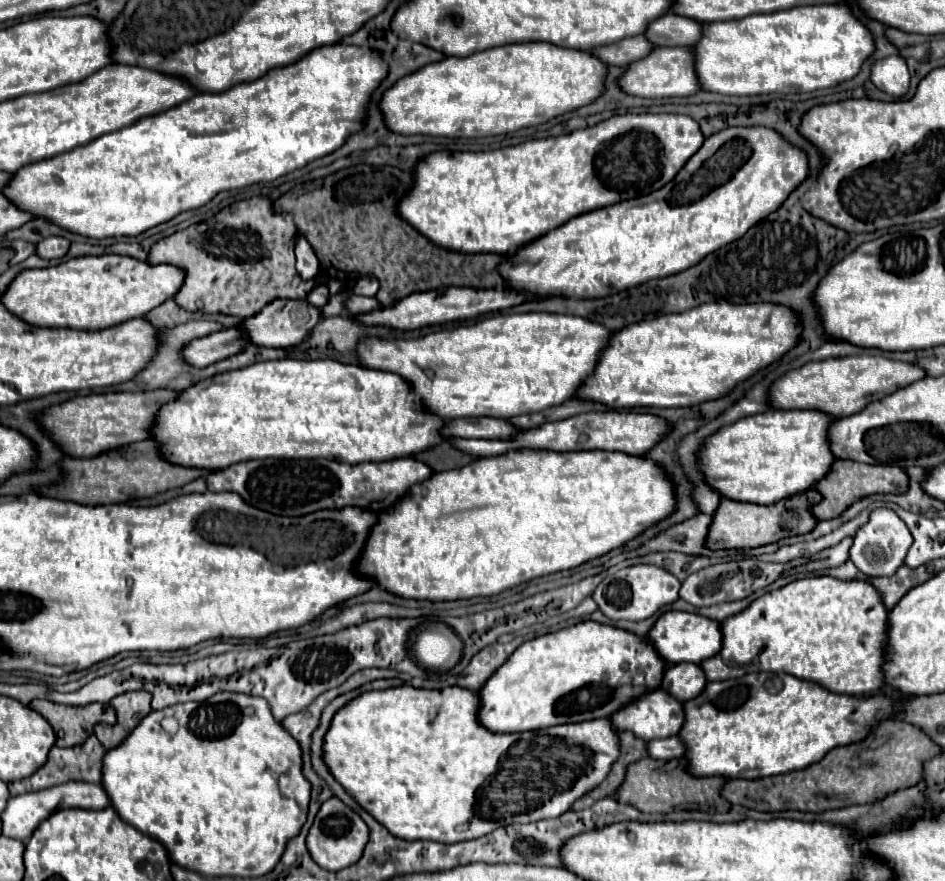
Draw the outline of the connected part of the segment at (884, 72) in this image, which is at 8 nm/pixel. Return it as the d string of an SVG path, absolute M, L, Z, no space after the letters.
M890 55L876 61L870 67L870 81L884 93L892 97L902 97L908 93L910 73L906 61L900 55Z

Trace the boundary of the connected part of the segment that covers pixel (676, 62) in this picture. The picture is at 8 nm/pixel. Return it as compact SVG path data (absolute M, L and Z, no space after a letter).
M658 47L652 49L652 53L648 53L646 57L632 61L622 77L618 79L618 87L628 93L628 95L636 95L636 97L682 97L682 95L692 95L696 93L698 87L698 79L694 73L694 55L690 47Z

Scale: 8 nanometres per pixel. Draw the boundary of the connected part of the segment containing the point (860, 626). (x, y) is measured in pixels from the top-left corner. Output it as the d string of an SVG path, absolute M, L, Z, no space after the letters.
M824 575L792 581L786 587L756 599L742 613L728 617L728 621L722 623L722 635L722 651L700 663L708 681L736 679L746 673L765 671L790 673L794 677L814 681L828 691L846 695L862 695L884 687L882 665L886 661L884 651L888 645L888 609L884 609L880 593L860 579L840 581Z

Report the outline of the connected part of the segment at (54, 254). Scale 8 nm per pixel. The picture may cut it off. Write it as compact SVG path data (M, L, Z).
M48 237L36 245L36 255L40 259L60 259L66 255L70 243L62 237Z

